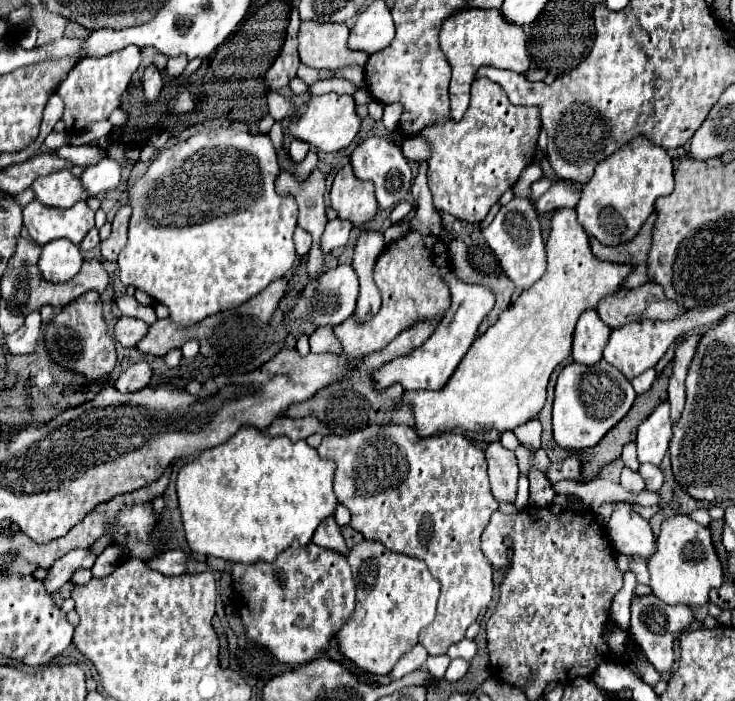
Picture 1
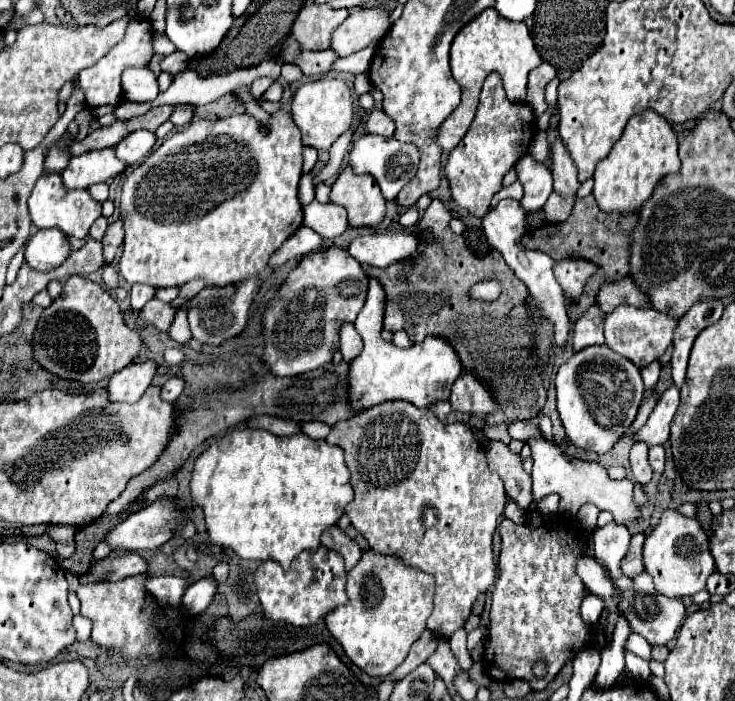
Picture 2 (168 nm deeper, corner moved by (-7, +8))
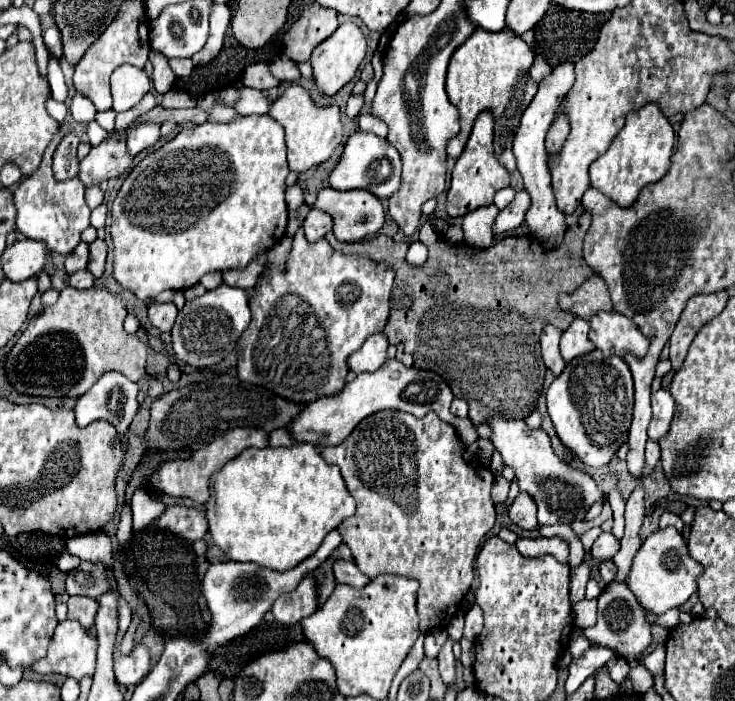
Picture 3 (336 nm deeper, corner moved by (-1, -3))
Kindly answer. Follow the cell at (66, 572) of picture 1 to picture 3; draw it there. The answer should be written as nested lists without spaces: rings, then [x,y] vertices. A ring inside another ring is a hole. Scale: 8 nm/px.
[[[167,505],[163,515],[153,521],[157,529],[167,529],[173,535],[187,539],[187,541],[197,541],[203,539],[207,531],[207,519],[201,509],[185,507],[185,505]]]

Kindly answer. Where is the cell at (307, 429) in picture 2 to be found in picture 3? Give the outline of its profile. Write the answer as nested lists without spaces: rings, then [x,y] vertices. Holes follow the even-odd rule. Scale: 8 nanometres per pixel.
[[[279,429],[279,431],[275,431],[275,433],[269,433],[269,443],[271,443],[273,447],[281,447],[281,445],[293,447],[293,445],[295,445],[295,439],[289,435],[287,429]]]

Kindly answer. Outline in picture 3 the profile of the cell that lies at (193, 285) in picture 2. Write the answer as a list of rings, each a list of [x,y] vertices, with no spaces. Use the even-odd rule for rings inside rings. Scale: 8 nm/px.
[[[208,273],[205,274],[199,281],[206,289],[213,290],[223,283],[222,273]]]

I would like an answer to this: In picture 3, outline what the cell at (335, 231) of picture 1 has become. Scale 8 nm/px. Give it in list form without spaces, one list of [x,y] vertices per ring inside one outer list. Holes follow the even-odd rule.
[[[311,209],[309,215],[305,217],[305,237],[307,241],[315,243],[319,239],[323,239],[329,231],[333,231],[333,221],[331,221],[331,215],[319,211],[319,209]]]

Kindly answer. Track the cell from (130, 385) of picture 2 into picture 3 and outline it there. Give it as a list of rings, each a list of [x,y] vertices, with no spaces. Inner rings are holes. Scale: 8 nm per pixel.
[[[109,371],[109,373],[101,375],[99,381],[85,395],[81,395],[77,399],[77,405],[75,405],[77,425],[85,427],[97,419],[107,419],[117,427],[119,435],[123,435],[125,429],[131,425],[133,417],[137,415],[137,409],[139,409],[137,393],[139,393],[139,385],[135,381],[129,381],[125,375],[119,375],[117,371]]]

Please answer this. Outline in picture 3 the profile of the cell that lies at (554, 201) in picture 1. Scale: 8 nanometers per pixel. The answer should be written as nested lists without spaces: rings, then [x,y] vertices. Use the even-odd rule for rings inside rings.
[[[519,191],[509,207],[505,207],[497,219],[495,219],[495,235],[501,235],[503,231],[517,229],[525,221],[525,213],[531,207],[531,197],[527,191]]]

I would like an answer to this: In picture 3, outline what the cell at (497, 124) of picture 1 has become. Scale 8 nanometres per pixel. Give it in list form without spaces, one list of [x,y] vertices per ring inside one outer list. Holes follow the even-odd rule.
[[[481,111],[481,115],[475,119],[471,137],[457,159],[453,173],[451,173],[451,187],[447,193],[447,213],[451,217],[463,217],[467,211],[475,211],[479,207],[487,207],[493,203],[495,191],[509,187],[509,171],[495,159],[493,151],[493,137],[495,137],[495,121],[493,111]]]

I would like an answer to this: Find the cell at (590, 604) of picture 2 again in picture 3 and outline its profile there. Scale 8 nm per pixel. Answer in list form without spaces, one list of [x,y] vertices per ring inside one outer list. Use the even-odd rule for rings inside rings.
[[[577,627],[577,635],[573,635],[573,641],[569,643],[569,651],[571,651],[571,657],[573,659],[579,659],[579,657],[583,657],[583,653],[589,649],[589,643],[583,639],[583,635],[581,635],[581,629]]]

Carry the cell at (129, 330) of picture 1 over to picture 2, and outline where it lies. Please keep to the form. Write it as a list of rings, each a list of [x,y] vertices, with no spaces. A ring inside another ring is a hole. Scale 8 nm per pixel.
[[[157,298],[149,300],[145,304],[145,308],[141,310],[141,316],[153,324],[157,330],[167,330],[171,326],[171,322],[175,320],[175,306],[173,304],[167,304],[167,302],[161,302]]]

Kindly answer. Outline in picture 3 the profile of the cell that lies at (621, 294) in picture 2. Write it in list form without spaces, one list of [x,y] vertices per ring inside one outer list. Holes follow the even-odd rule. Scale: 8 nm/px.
[[[599,275],[587,279],[587,283],[583,283],[571,295],[559,295],[559,305],[563,311],[571,311],[585,321],[589,321],[599,311],[613,311],[607,285]]]

